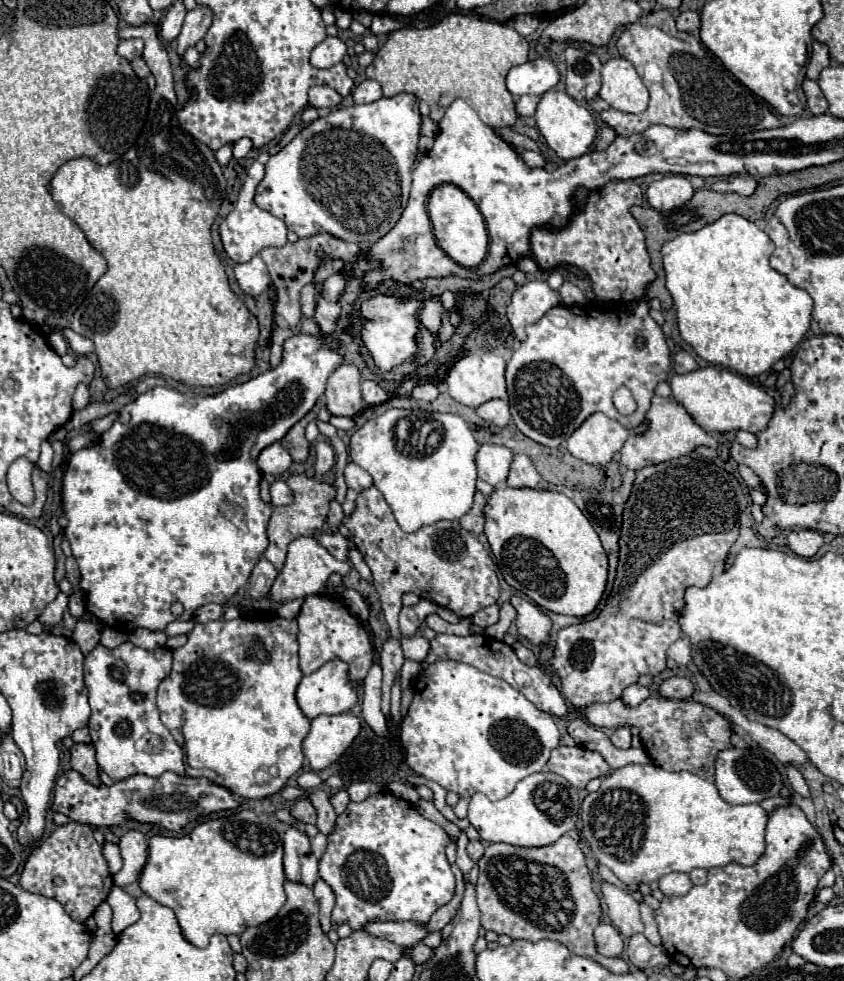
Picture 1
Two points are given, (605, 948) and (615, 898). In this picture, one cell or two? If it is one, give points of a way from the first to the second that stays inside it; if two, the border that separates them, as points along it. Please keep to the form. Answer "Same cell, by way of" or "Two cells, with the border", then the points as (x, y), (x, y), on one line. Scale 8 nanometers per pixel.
Two cells, with the border (607, 920), (611, 922), (611, 924), (614, 925), (616, 929), (618, 929), (620, 935), (622, 935), (622, 937), (626, 941)

